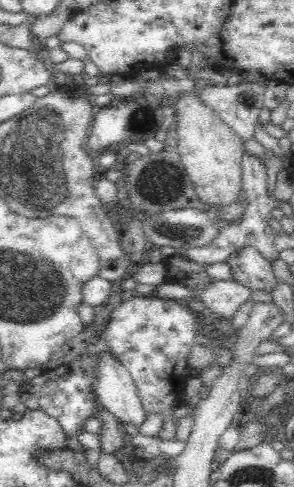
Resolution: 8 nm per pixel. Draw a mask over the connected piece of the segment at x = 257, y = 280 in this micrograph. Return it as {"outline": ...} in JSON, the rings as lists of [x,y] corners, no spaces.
{"outline":[[[242,245],[236,252],[231,253],[227,265],[235,275],[237,283],[244,284],[252,289],[270,289],[277,279],[273,275],[271,263],[258,246]]]}

